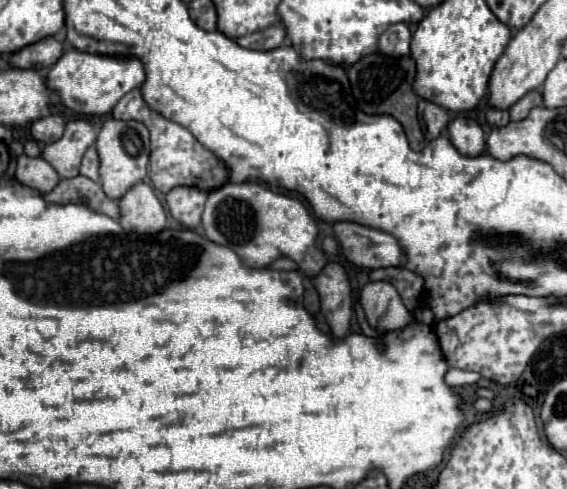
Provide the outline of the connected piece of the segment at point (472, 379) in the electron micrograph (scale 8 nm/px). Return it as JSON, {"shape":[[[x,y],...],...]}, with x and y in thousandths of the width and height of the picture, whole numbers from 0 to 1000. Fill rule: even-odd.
{"shape":[[[795,751],[788,763],[785,763],[785,779],[788,787],[795,791],[813,791],[813,787],[834,787],[848,775],[845,763],[834,763],[834,759],[813,759],[813,755],[802,755]]]}

